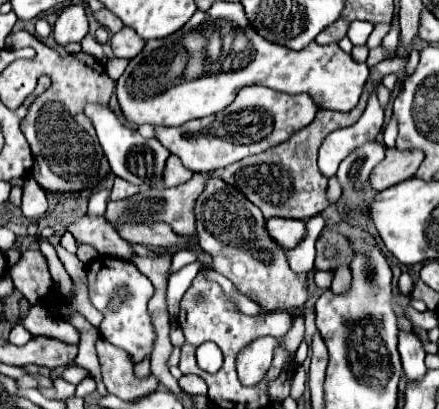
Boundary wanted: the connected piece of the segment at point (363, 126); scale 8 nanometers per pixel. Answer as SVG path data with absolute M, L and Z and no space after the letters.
M371 94L363 116L353 126L335 130L323 140L323 144L319 148L321 172L327 178L331 178L337 172L343 156L353 152L357 146L361 146L369 140L375 140L381 126L383 126L383 108L377 102L377 94Z

